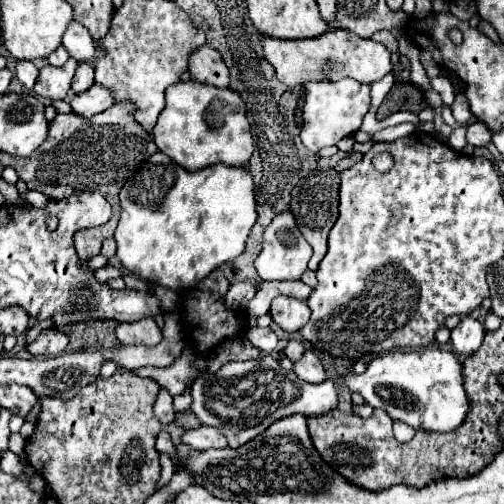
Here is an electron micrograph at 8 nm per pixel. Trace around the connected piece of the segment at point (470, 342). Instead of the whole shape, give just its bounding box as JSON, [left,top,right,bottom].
[452,316,484,354]

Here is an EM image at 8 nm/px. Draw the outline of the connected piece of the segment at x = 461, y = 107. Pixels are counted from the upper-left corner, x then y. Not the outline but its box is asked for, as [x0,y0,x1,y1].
[452,94,472,124]

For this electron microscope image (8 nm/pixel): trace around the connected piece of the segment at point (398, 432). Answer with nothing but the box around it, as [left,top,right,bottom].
[394,422,416,442]

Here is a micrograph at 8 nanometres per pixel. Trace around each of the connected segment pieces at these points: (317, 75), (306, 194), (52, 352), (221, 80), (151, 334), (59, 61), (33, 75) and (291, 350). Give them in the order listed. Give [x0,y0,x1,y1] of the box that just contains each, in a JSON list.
[[262,30,392,86],[290,166,340,270],[26,328,68,356],[188,44,230,88],[116,318,162,346],[48,45,70,67],[16,60,38,90],[284,340,304,362]]

